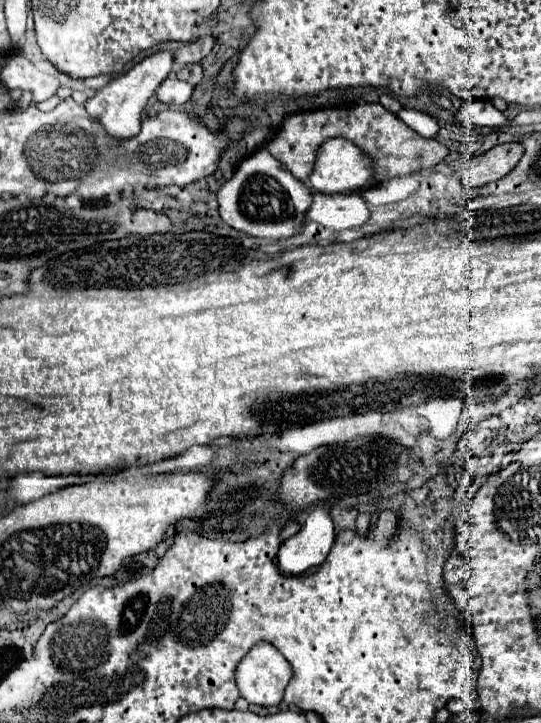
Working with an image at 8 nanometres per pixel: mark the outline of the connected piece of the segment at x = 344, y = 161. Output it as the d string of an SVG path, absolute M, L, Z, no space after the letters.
M328 139L320 145L316 153L316 165L310 175L310 185L314 191L332 195L332 193L344 193L344 191L360 191L370 187L372 183L372 161L356 149L350 141L344 139Z

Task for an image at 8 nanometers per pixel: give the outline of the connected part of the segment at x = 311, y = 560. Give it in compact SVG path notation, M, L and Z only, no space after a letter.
M318 505L310 511L302 529L286 539L278 551L280 569L300 575L310 567L322 565L334 543L334 523L326 507Z

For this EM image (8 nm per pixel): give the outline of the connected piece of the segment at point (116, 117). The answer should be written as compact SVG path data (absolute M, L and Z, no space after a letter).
M160 51L160 53L154 53L154 55L146 57L146 59L142 59L126 75L120 75L120 77L112 79L92 99L88 99L86 105L84 105L86 111L90 113L90 117L94 117L96 121L102 123L102 127L106 129L106 133L110 137L114 137L118 141L136 137L140 133L142 111L148 105L148 101L152 99L152 95L156 93L156 89L160 87L160 83L172 71L172 63L174 63L172 53L168 53L168 51Z

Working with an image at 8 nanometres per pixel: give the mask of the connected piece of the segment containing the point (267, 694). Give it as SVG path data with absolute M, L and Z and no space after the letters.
M266 641L256 643L248 651L248 655L238 663L238 669L236 669L236 685L240 689L240 695L248 703L256 703L256 705L264 705L264 707L278 705L282 701L284 689L286 689L290 677L292 677L290 663L278 649L274 649L274 645L270 645Z

